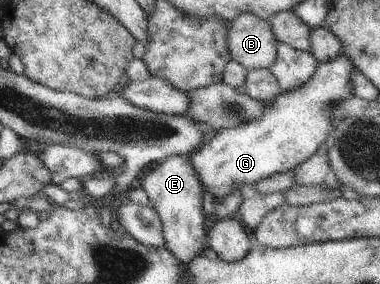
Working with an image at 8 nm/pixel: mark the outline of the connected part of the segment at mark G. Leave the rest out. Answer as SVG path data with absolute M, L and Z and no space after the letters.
M341 52L333 62L319 62L315 74L303 86L277 94L275 100L269 106L265 106L265 114L261 114L261 118L255 118L251 122L243 122L237 128L223 128L209 144L203 145L199 152L191 154L191 166L195 168L199 180L201 180L203 192L212 192L213 199L217 202L223 202L229 194L242 191L246 185L251 187L257 182L273 176L273 174L295 170L299 165L305 163L321 148L321 144L329 139L336 120L331 114L331 104L343 102L345 98L355 96L353 88L351 88L351 74L353 72L359 72L359 68L347 58L345 52Z

